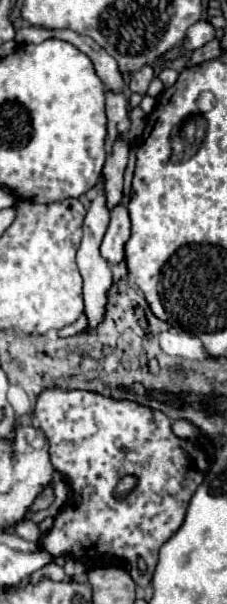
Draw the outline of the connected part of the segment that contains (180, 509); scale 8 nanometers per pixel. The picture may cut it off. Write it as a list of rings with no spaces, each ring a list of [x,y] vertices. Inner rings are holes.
[[[43,391],[35,405],[35,421],[49,439],[53,467],[71,483],[71,497],[55,517],[49,533],[41,539],[41,545],[53,557],[67,555],[73,559],[83,559],[93,555],[113,555],[127,559],[133,581],[141,587],[147,587],[157,565],[159,547],[181,527],[189,501],[203,483],[203,473],[195,463],[195,455],[207,455],[203,447],[199,443],[177,439],[171,431],[171,421],[161,411],[151,411],[149,407],[137,405],[133,401],[115,401],[87,391]],[[127,473],[133,473],[139,483],[125,501],[117,501],[113,497],[113,489]],[[139,557],[143,557],[147,563],[147,571],[143,573],[137,567]]]

